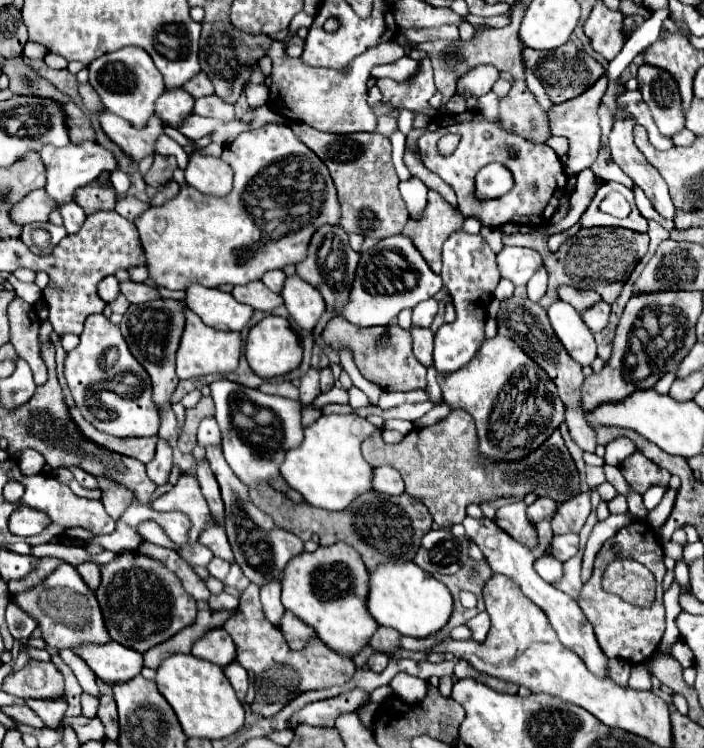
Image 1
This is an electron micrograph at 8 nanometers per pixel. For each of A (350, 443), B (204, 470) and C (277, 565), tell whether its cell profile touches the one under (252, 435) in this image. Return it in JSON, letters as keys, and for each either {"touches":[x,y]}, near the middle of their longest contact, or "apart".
{"A":{"touches":[290,448]},"B":"apart","C":{"touches":[231,468]}}

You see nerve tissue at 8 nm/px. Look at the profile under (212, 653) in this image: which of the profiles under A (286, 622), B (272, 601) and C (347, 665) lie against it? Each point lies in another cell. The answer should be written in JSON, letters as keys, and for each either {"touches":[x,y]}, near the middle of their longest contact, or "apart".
{"A":"apart","B":"apart","C":{"touches":[232,641]}}

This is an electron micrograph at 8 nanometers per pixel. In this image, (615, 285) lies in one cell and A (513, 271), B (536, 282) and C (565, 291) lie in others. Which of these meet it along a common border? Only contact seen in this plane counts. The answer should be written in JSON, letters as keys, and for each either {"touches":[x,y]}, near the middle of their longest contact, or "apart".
{"A":{"touches":[528,247]},"B":{"touches":[547,281]},"C":{"touches":[576,288]}}

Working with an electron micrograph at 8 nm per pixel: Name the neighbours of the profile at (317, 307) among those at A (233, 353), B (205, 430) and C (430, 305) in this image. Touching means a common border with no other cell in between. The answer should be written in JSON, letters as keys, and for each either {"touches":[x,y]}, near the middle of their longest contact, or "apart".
{"A":"apart","B":"apart","C":"apart"}

